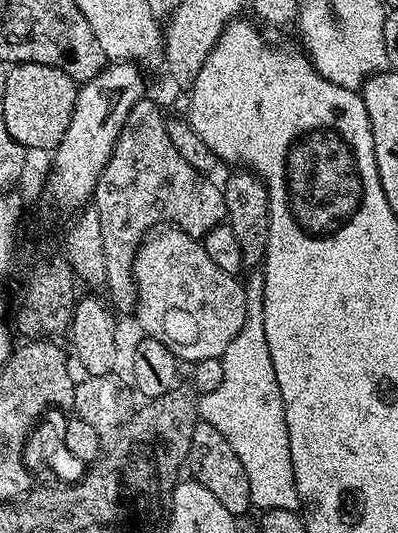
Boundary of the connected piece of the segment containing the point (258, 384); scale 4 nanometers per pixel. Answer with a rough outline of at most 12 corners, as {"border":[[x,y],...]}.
{"border":[[263,272],[198,418],[233,445],[251,506],[298,512]]}

